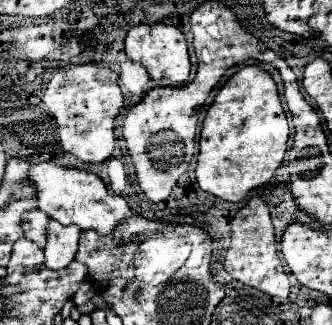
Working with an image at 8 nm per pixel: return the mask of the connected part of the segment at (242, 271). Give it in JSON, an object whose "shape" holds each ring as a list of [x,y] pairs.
{"shape":[[[254,196],[248,200],[248,204],[238,210],[238,214],[232,220],[232,240],[230,248],[226,252],[224,268],[232,274],[234,280],[258,288],[268,296],[278,296],[286,298],[290,292],[290,282],[288,276],[280,264],[278,252],[276,252],[276,240],[274,240],[274,226],[270,220],[268,206],[262,198]]]}

